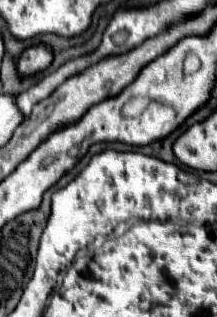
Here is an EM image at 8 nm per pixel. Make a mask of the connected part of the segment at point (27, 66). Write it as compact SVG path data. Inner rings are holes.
M36 45L36 47L30 47L26 49L20 59L16 61L16 69L18 69L18 77L24 79L24 77L30 77L34 73L40 73L44 71L48 65L52 63L52 53L48 47L44 45Z

